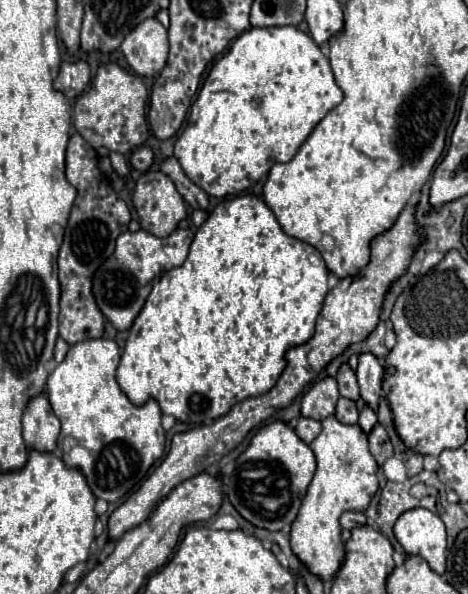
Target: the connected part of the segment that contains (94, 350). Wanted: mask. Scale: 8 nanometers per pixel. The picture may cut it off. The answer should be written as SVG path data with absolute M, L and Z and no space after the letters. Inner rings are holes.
M104 337L86 339L70 347L64 361L52 371L46 383L48 399L61 423L58 447L61 449L63 461L68 467L80 467L94 497L104 499L108 503L128 495L130 489L136 487L146 477L154 461L162 457L166 445L166 435L160 425L162 411L158 401L148 399L144 405L134 405L116 383L114 375L116 375L118 361L120 361L120 351L112 339L104 339ZM75 446L78 446L78 454L71 454Z

